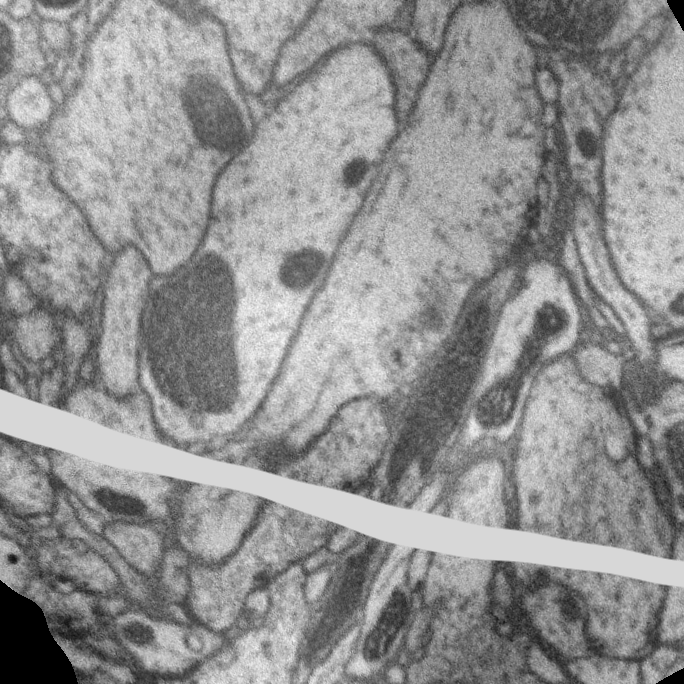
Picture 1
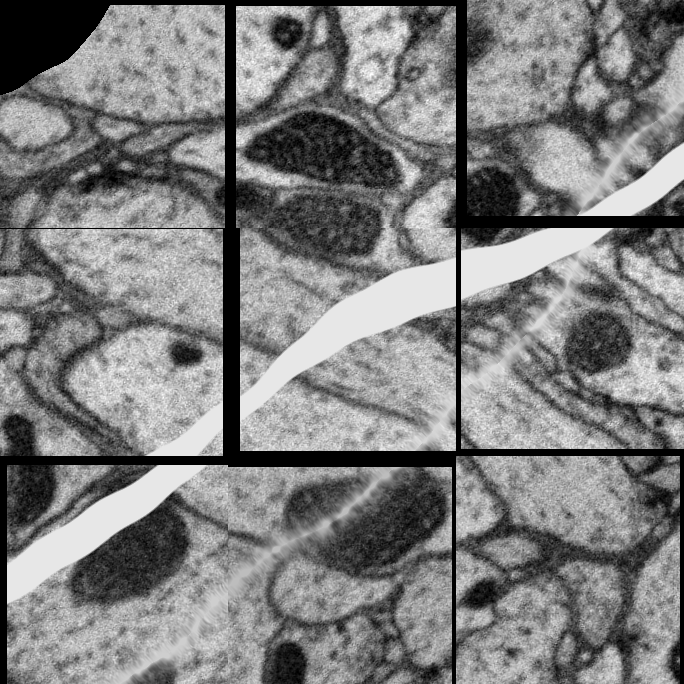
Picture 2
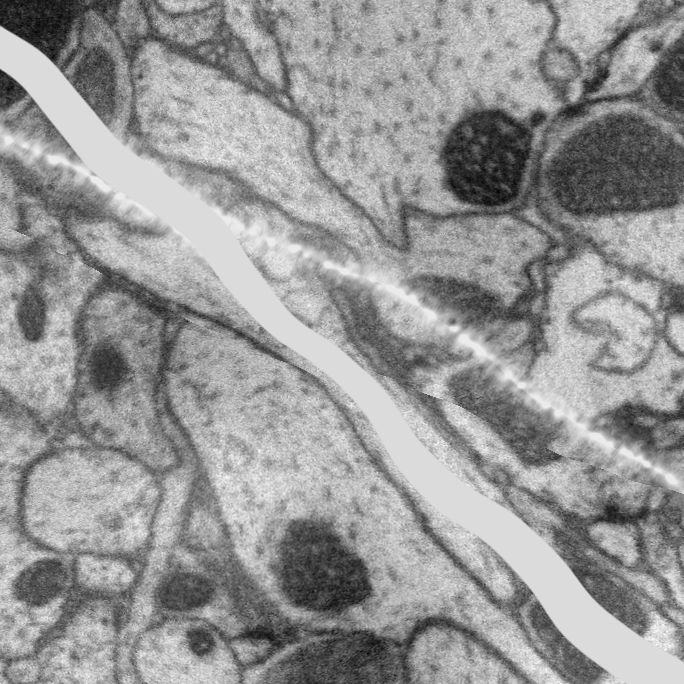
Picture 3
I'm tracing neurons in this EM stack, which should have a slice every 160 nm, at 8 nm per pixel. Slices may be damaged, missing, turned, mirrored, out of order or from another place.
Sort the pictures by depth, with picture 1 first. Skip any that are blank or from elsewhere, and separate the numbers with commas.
1, 2, 3

